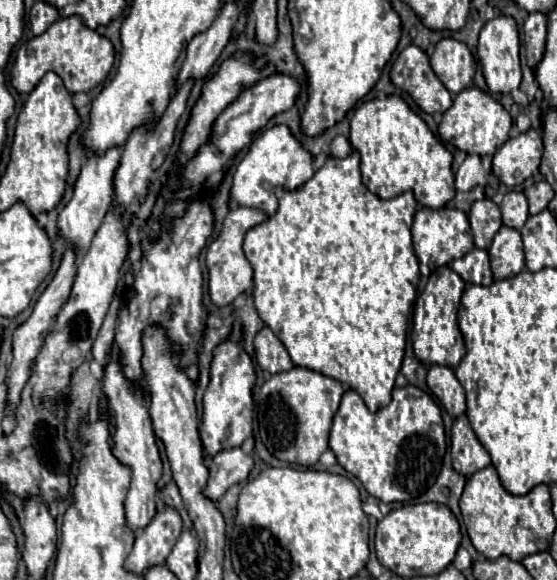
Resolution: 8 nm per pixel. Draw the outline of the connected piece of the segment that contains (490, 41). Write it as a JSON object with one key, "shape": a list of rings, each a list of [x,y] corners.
{"shape":[[[500,16],[494,18],[490,22],[484,24],[482,32],[480,32],[480,40],[477,43],[477,57],[482,64],[482,72],[484,72],[484,80],[490,88],[490,92],[494,94],[510,94],[512,90],[516,90],[520,86],[522,80],[522,72],[520,72],[520,40],[518,40],[518,28],[514,18],[510,16]]]}

